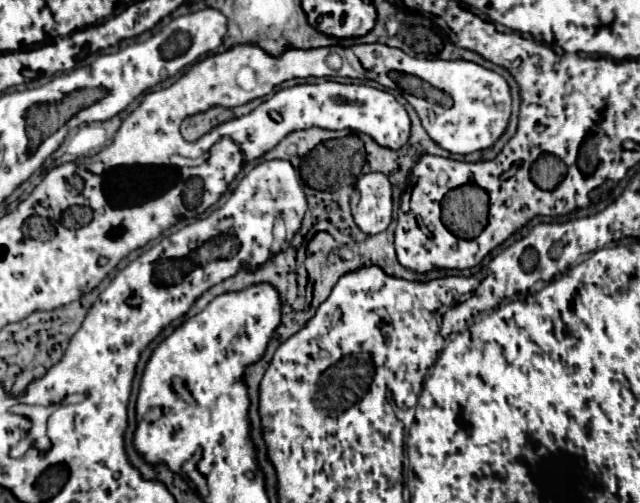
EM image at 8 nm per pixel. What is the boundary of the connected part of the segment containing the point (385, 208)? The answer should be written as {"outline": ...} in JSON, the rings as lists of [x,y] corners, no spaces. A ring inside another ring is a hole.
{"outline":[[[382,173],[362,175],[355,184],[350,206],[352,217],[366,235],[382,233],[392,221],[392,184]]]}

